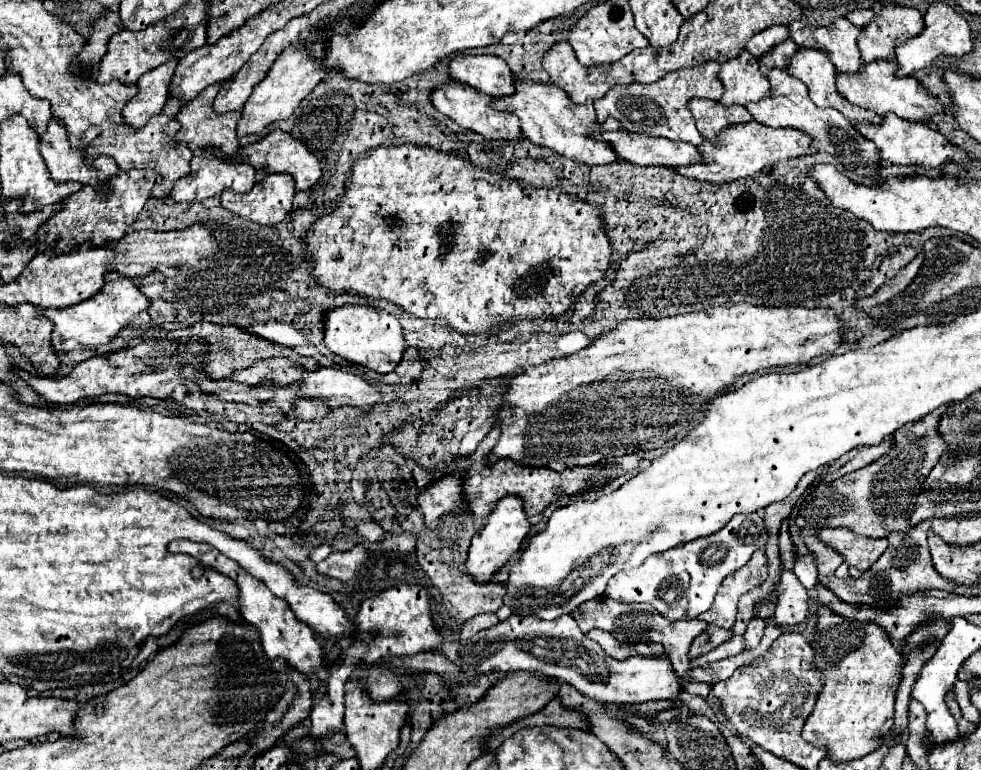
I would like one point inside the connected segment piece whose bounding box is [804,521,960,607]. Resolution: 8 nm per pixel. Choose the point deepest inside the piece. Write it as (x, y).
(906, 566)

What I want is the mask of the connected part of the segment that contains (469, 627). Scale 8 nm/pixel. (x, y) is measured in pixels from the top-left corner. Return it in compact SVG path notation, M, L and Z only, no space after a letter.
M478 615L478 617L474 617L462 625L460 639L470 639L474 633L492 627L494 623L496 623L496 615Z

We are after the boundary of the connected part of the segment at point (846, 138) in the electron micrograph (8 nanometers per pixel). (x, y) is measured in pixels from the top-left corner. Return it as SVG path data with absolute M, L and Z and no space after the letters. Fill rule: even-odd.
M772 69L768 73L768 81L770 81L770 95L754 105L748 105L746 109L750 111L750 115L754 117L754 121L766 125L766 127L792 127L792 129L800 129L806 131L812 137L812 147L816 151L826 151L832 157L836 157L836 161L842 165L842 169L846 169L846 175L860 183L860 185L876 185L880 181L880 177L874 175L874 171L878 169L880 157L878 157L878 149L872 141L868 141L866 137L862 137L852 123L834 109L820 109L812 103L812 99L808 97L808 89L800 79L794 79L792 75L788 75L784 69Z

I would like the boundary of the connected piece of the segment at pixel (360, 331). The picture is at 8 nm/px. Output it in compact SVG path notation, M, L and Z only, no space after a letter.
M344 305L344 307L332 309L326 317L324 333L326 333L324 343L328 351L332 351L334 355L340 355L350 363L364 365L376 373L392 373L402 361L402 355L406 351L406 339L398 319L374 307Z

